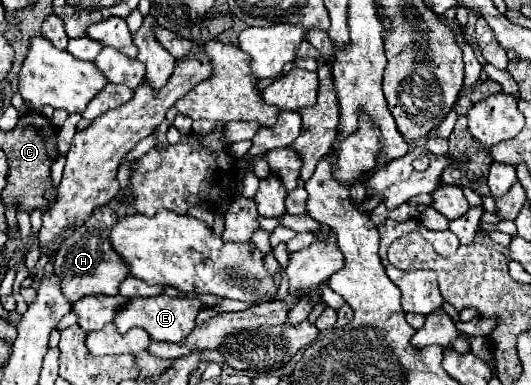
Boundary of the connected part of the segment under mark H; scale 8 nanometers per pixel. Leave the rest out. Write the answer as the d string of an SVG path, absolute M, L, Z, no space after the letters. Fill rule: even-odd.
M95 208L95 212L89 216L89 220L75 228L75 234L69 234L63 238L59 250L53 258L53 272L57 274L61 282L61 292L67 298L67 302L81 300L83 296L117 296L119 284L129 276L127 268L123 268L123 262L119 256L115 256L115 250L111 248L107 236L111 226L115 224L117 214L109 208Z

